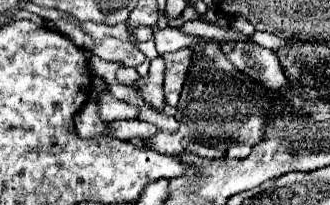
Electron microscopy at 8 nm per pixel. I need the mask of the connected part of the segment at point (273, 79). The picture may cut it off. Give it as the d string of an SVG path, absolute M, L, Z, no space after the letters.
M226 41L224 51L228 51L226 57L242 73L266 83L268 89L278 91L282 85L288 83L276 55L270 49L264 49L250 41L236 41L236 43Z

